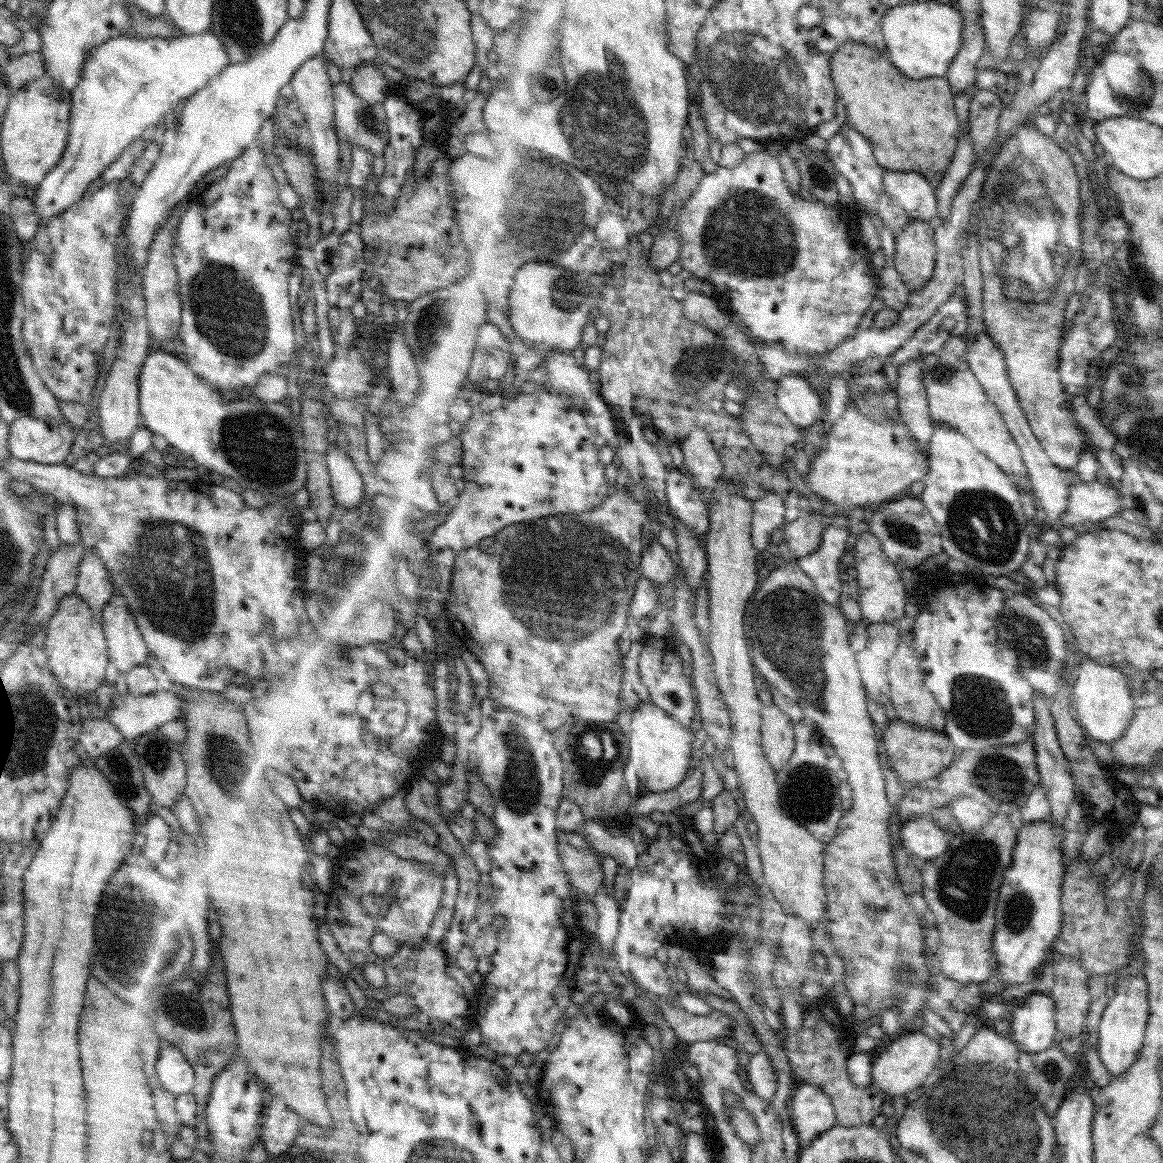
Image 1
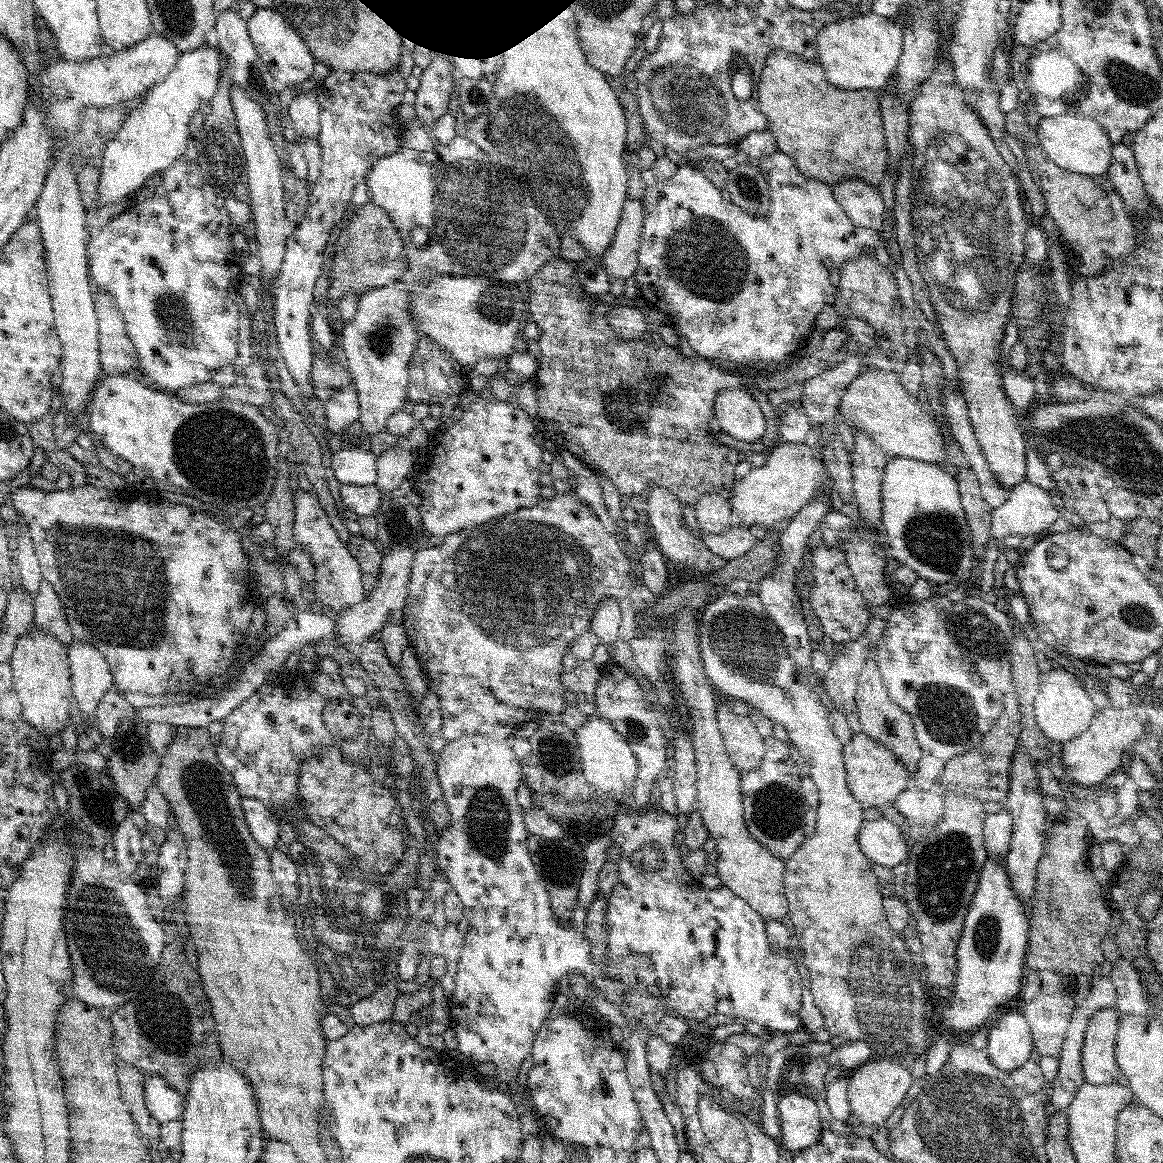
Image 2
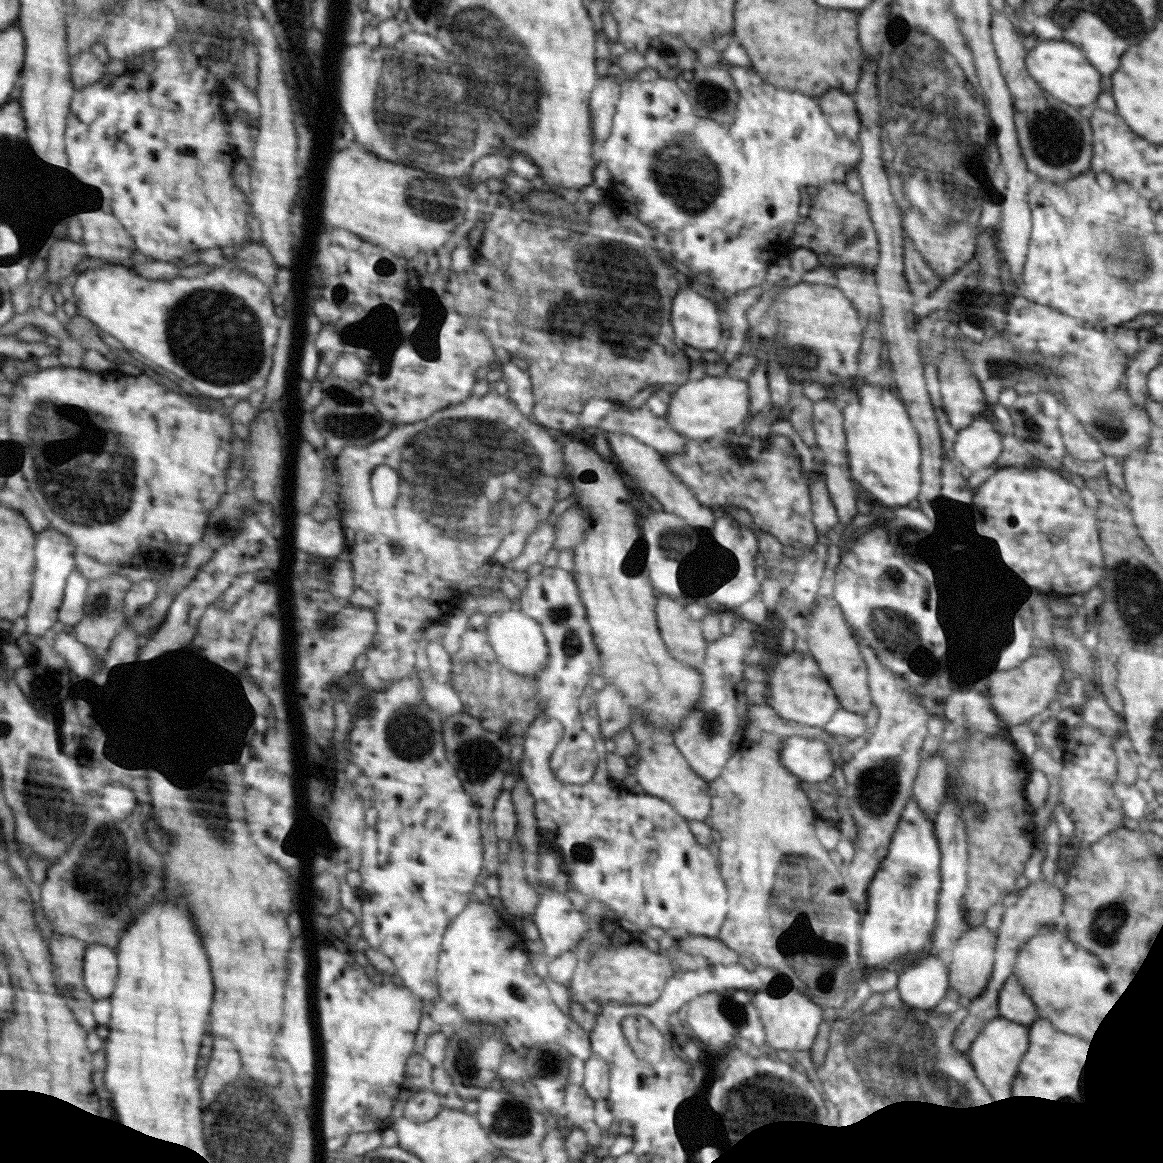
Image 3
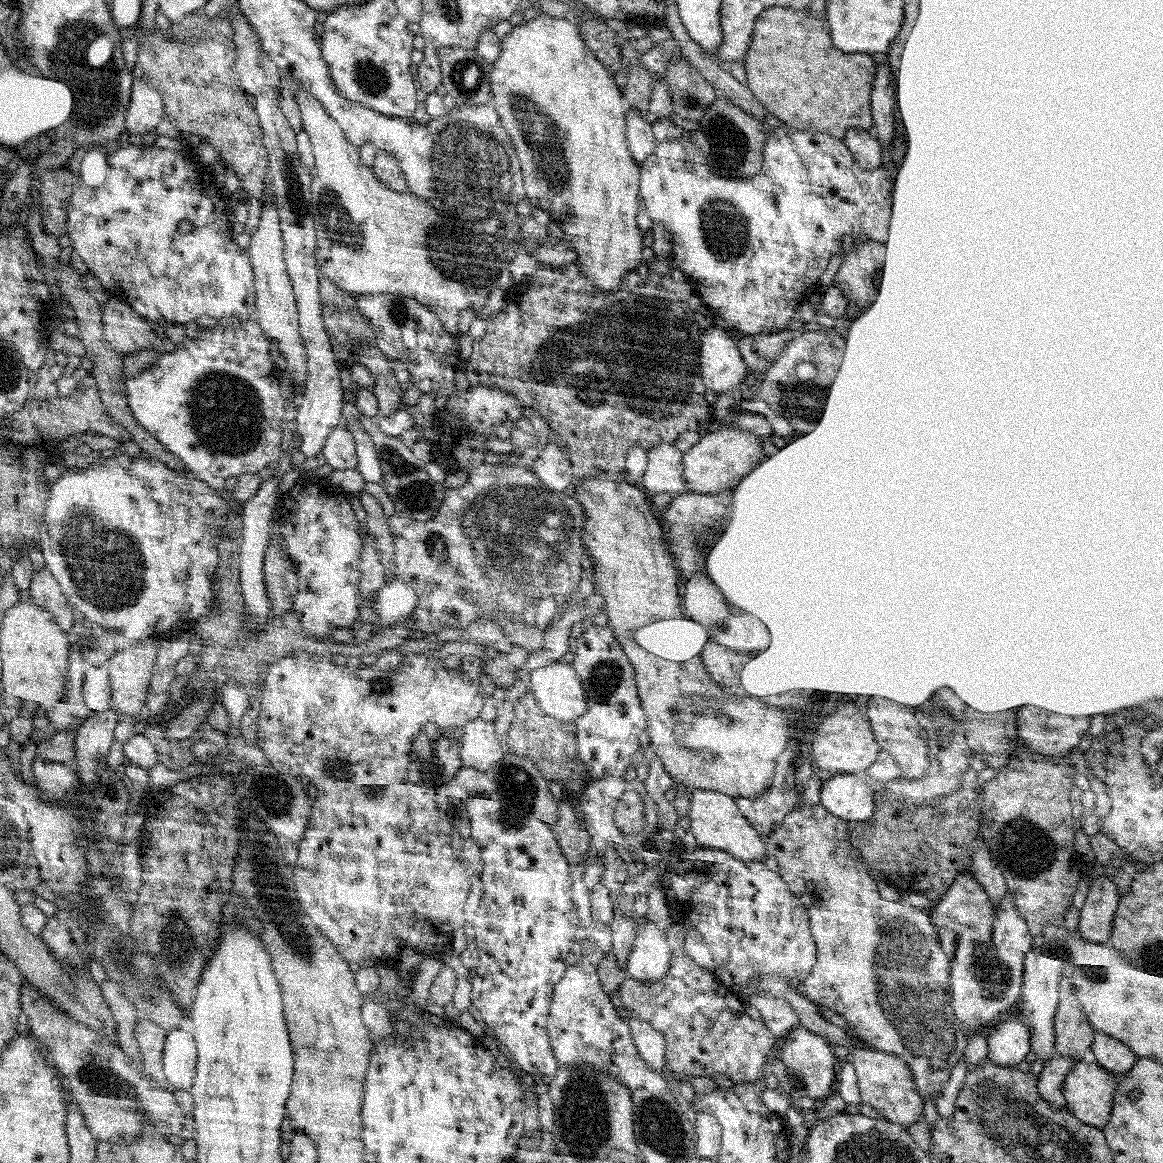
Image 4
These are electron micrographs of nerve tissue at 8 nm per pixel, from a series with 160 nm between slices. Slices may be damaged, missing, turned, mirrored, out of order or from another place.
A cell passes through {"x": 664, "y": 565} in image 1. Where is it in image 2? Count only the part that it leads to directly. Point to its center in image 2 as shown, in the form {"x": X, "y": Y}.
{"x": 608, "y": 625}

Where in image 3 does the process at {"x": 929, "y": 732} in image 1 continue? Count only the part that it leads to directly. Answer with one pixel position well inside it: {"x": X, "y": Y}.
{"x": 798, "y": 691}

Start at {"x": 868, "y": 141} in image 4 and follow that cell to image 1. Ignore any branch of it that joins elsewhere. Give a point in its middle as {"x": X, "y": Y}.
{"x": 915, "y": 194}

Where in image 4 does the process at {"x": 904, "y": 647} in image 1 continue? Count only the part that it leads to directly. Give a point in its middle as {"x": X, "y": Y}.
{"x": 897, "y": 731}

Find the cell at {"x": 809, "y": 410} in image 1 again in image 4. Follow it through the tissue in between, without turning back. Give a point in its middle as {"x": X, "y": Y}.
{"x": 724, "y": 369}

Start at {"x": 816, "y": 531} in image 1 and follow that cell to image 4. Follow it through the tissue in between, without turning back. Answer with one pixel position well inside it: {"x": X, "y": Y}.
{"x": 665, "y": 472}

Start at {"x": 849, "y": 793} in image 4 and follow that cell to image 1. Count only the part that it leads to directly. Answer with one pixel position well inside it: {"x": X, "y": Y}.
{"x": 923, "y": 837}

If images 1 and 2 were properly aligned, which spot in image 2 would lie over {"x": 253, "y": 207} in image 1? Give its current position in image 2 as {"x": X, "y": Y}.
{"x": 194, "y": 217}

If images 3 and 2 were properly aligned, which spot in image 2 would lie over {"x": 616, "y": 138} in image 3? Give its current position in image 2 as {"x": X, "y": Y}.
{"x": 653, "y": 231}

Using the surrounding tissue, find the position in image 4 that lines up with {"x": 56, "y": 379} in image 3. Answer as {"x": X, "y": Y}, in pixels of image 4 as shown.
{"x": 73, "y": 463}

